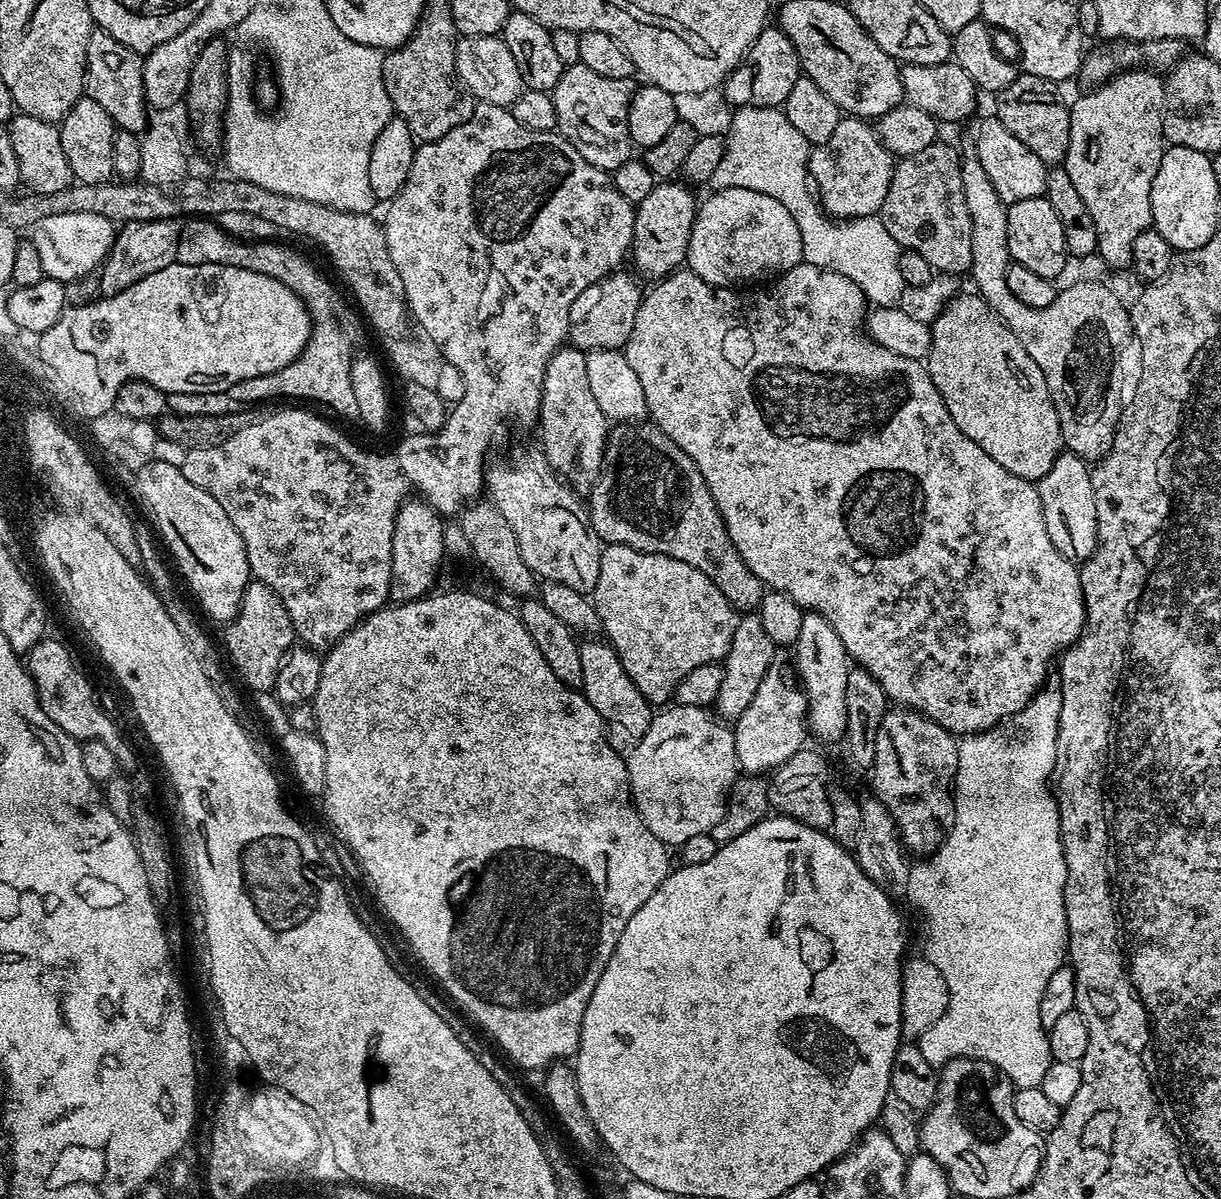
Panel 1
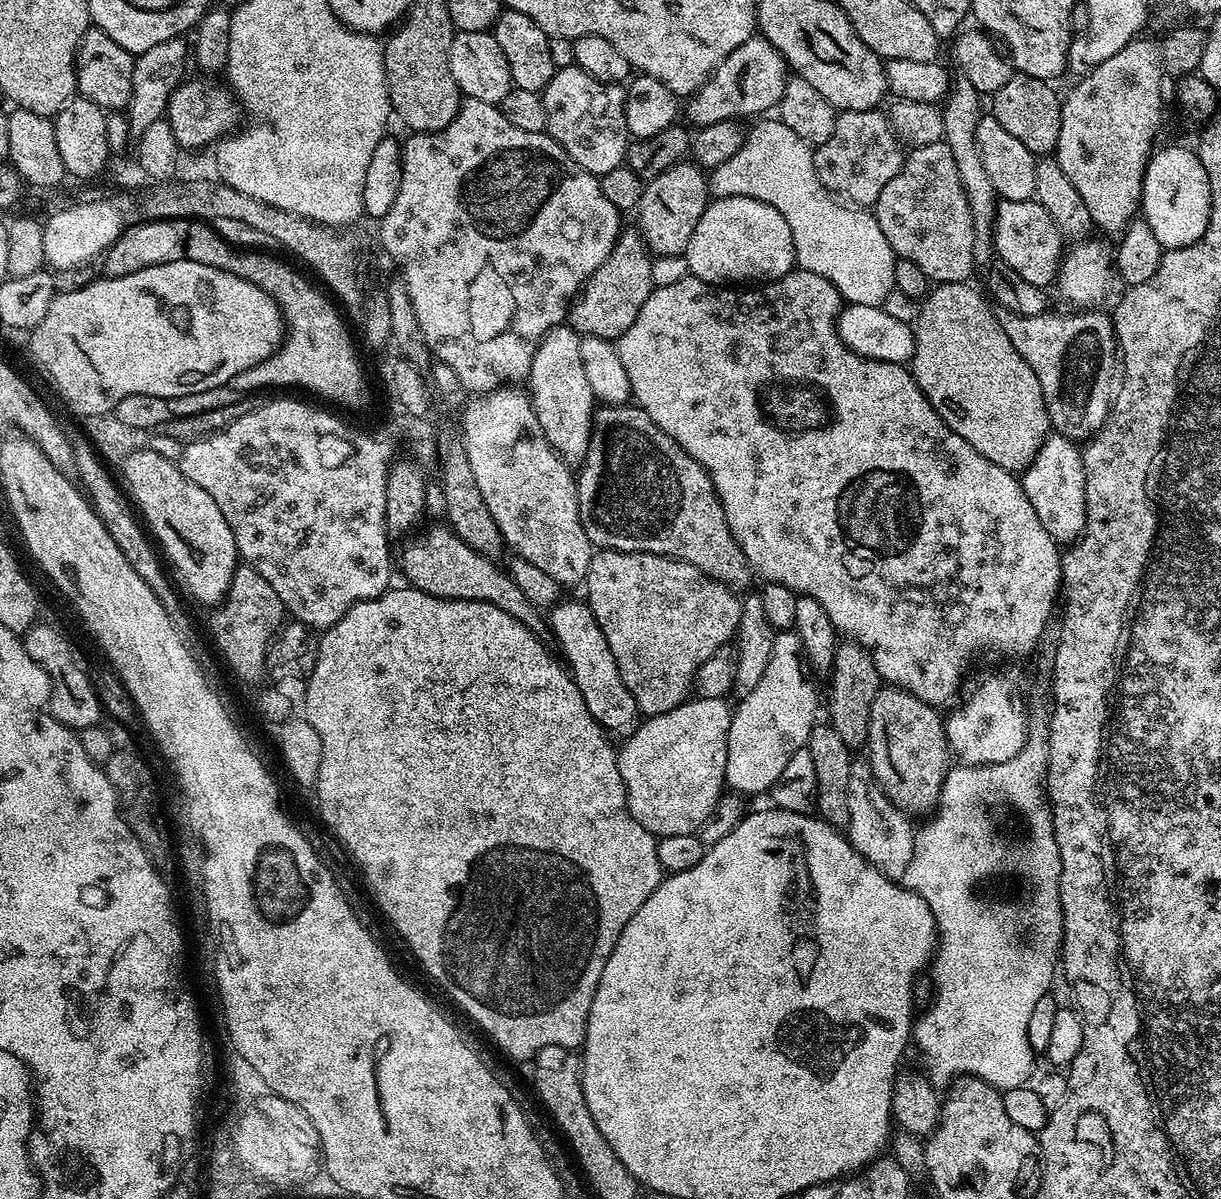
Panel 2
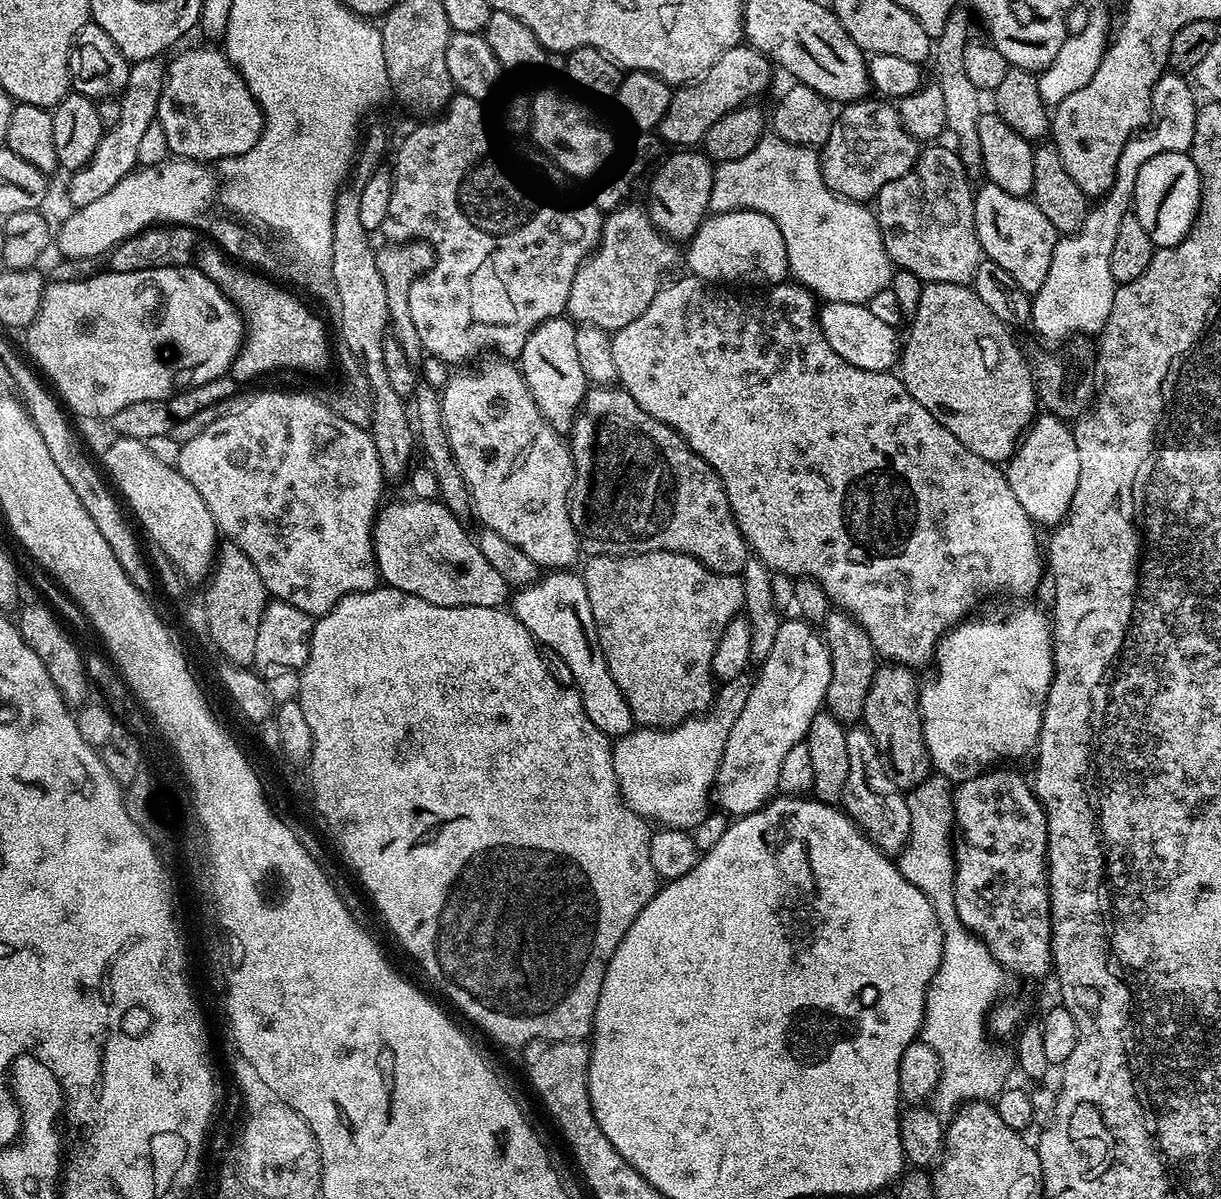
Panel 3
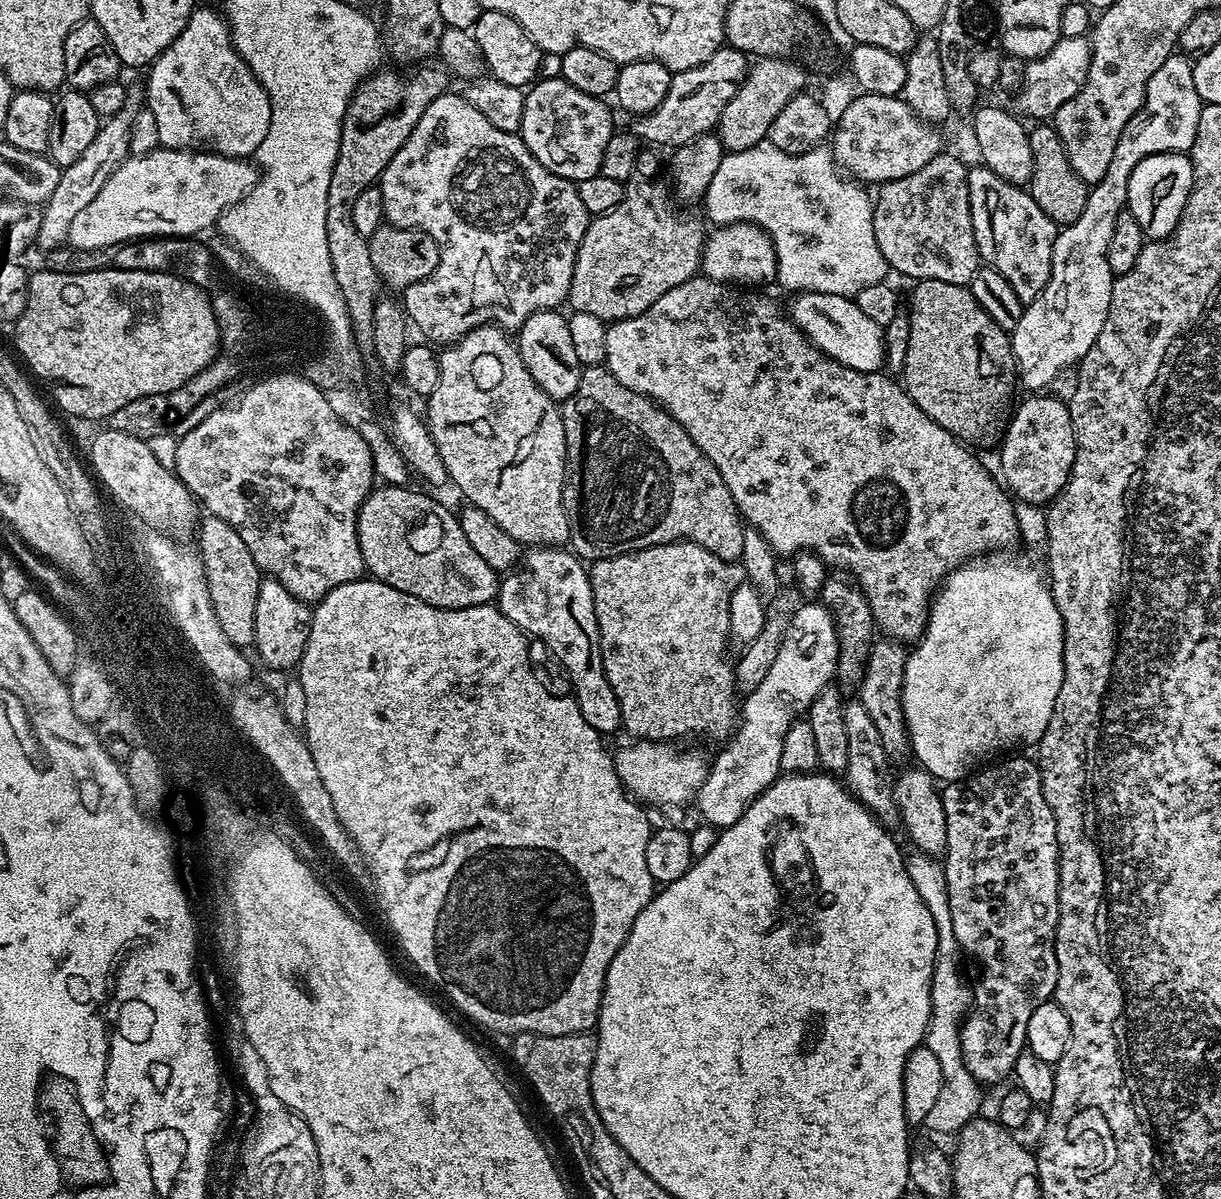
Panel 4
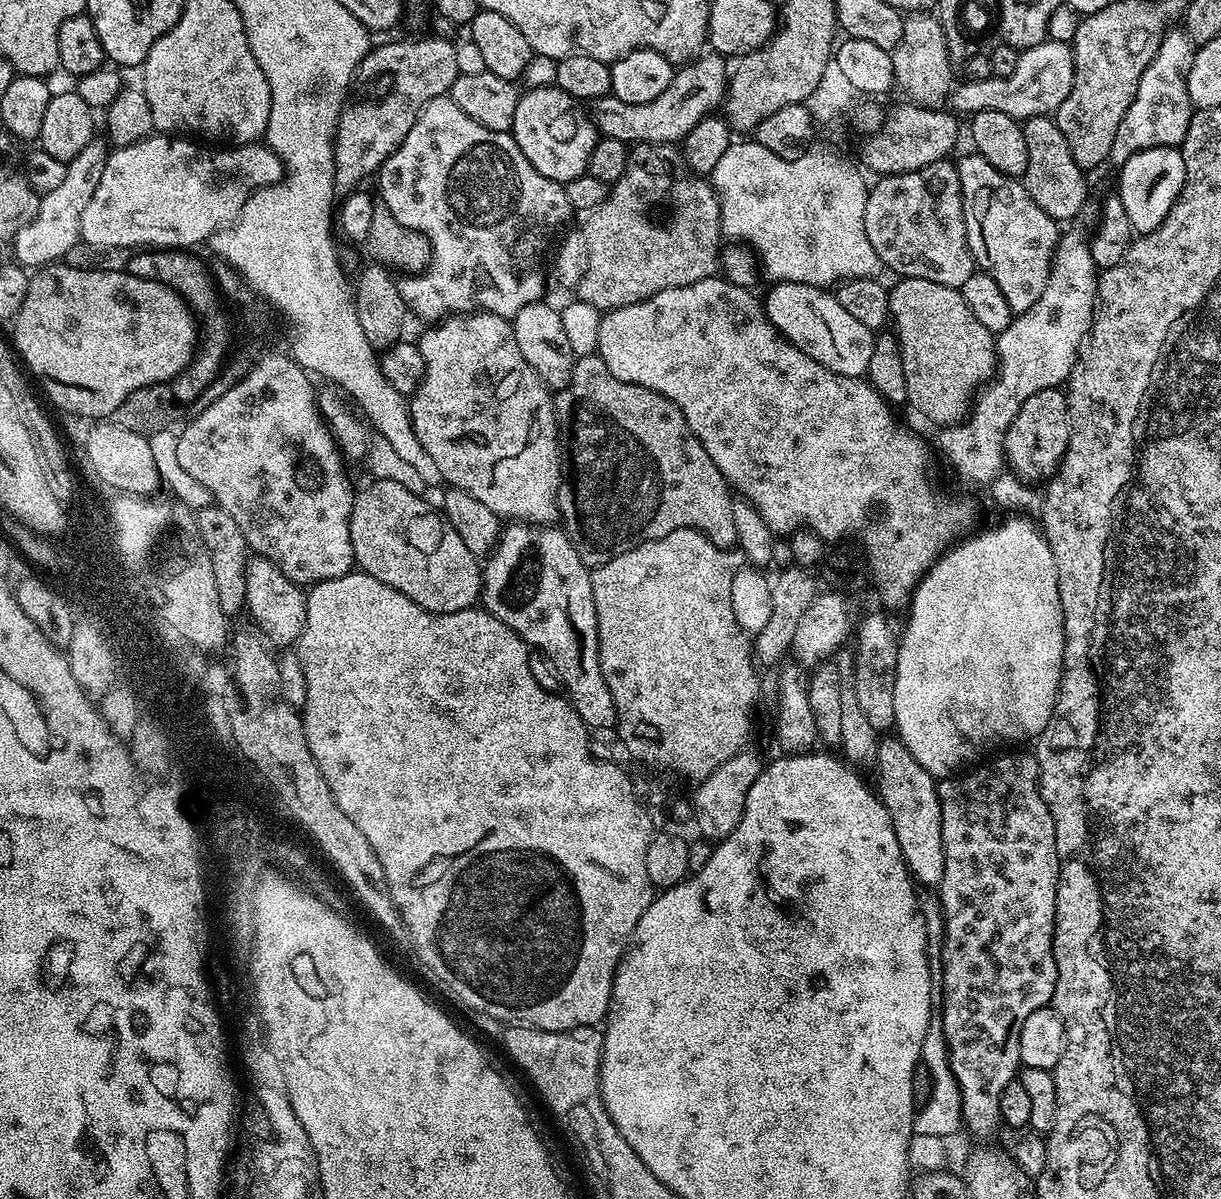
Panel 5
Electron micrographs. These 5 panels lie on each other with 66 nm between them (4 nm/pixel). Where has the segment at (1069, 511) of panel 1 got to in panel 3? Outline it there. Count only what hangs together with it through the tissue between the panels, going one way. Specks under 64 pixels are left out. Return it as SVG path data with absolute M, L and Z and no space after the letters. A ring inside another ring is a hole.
M1040 414L1032 421L1012 459L1007 461L1006 475L1010 490L1014 490L1018 502L1022 502L1022 510L1026 510L1032 523L1055 526L1068 515L1074 490L1078 488L1079 469L1075 431L1058 416Z

